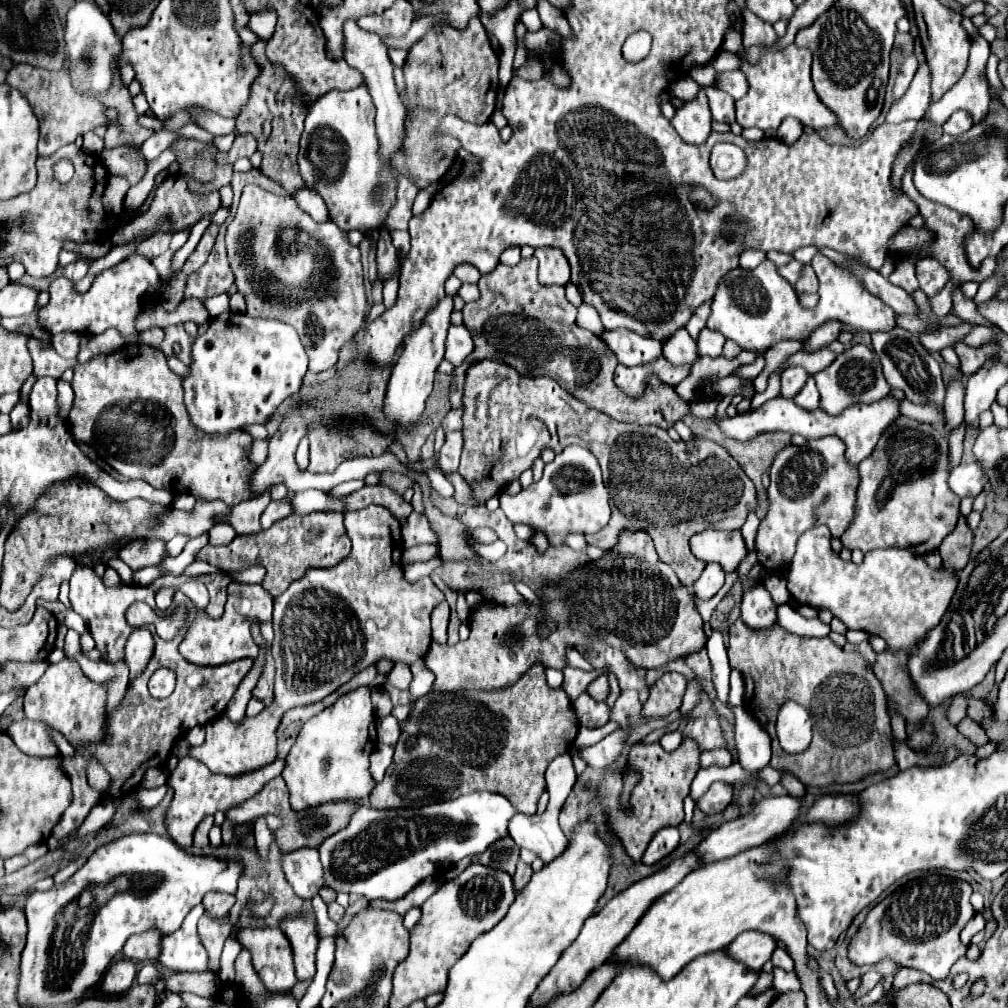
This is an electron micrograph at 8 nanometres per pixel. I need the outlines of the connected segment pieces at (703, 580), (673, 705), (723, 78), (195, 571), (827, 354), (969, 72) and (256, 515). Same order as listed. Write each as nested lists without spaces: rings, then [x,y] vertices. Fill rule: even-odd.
[[[710,563],[710,565],[706,565],[704,573],[700,575],[700,579],[692,585],[692,591],[702,599],[710,599],[712,595],[716,595],[722,589],[724,575],[726,573],[718,563]]]
[[[664,673],[664,677],[660,677],[656,685],[650,689],[648,701],[642,705],[640,723],[646,723],[648,719],[656,717],[666,717],[672,711],[678,711],[686,693],[686,683],[686,677],[680,673]]]
[[[742,71],[720,73],[718,81],[716,81],[716,87],[724,89],[726,93],[730,93],[735,100],[738,100],[747,94],[748,81],[746,81],[746,75]]]
[[[198,561],[188,565],[186,571],[184,571],[184,575],[202,575],[202,573],[224,573],[224,571],[220,571],[216,567],[210,567],[210,563],[198,563]]]
[[[818,349],[818,351],[814,351],[814,353],[798,351],[798,353],[790,355],[790,357],[784,361],[782,369],[794,367],[794,365],[802,365],[810,375],[814,375],[814,373],[826,369],[834,359],[836,359],[836,353],[830,351],[830,349]]]
[[[976,37],[972,51],[970,51],[970,65],[960,79],[940,101],[930,105],[930,111],[924,119],[930,119],[934,123],[944,123],[956,109],[968,109],[974,117],[974,123],[978,123],[986,107],[990,103],[988,93],[988,79],[986,79],[986,61],[990,57],[990,43],[984,37]]]
[[[270,489],[264,495],[256,497],[256,499],[248,499],[248,501],[238,503],[236,507],[230,509],[230,515],[228,517],[226,515],[220,515],[214,521],[216,523],[230,523],[236,529],[238,535],[240,533],[256,535],[256,533],[262,531],[258,519],[260,519],[260,515],[262,515],[262,511],[266,509],[268,503],[270,503]]]

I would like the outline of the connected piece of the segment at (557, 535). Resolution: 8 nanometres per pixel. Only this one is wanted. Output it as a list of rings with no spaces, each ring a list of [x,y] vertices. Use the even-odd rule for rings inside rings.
[[[570,445],[558,453],[556,459],[544,467],[544,475],[538,483],[532,483],[518,495],[502,493],[498,499],[512,523],[526,523],[542,531],[554,547],[564,545],[564,539],[570,533],[592,535],[604,529],[610,521],[608,489],[602,481],[600,463],[586,447],[580,445]]]

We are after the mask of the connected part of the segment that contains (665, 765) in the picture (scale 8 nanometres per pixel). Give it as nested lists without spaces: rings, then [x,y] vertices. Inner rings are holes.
[[[690,737],[682,739],[680,747],[672,753],[664,751],[660,743],[650,745],[632,745],[628,753],[628,761],[622,769],[610,769],[604,773],[598,789],[598,797],[604,803],[604,815],[606,815],[606,827],[612,829],[612,833],[622,841],[626,853],[632,857],[632,861],[640,861],[650,839],[656,831],[664,827],[678,827],[684,821],[684,809],[682,801],[690,793],[690,783],[700,769],[698,765],[700,749],[698,743]],[[634,769],[640,773],[640,781],[634,785],[630,799],[626,803],[620,801],[622,787],[624,787],[624,771]]]

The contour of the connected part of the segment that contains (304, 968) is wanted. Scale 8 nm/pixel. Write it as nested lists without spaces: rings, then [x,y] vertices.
[[[290,917],[280,921],[280,929],[290,939],[294,949],[294,965],[300,981],[312,979],[316,973],[316,949],[318,949],[318,933],[316,923],[310,917]]]

